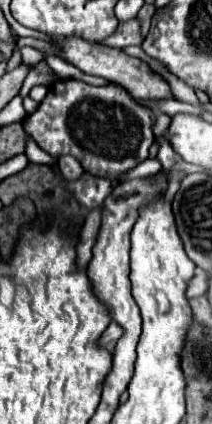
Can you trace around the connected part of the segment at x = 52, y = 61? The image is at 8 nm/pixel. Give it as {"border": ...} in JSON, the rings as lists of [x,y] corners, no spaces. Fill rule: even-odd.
{"border":[[[42,52],[44,54],[44,61],[48,66],[62,79],[78,79],[94,86],[105,86],[109,84],[104,78],[92,76],[83,73],[72,64],[64,61],[62,58]]]}

